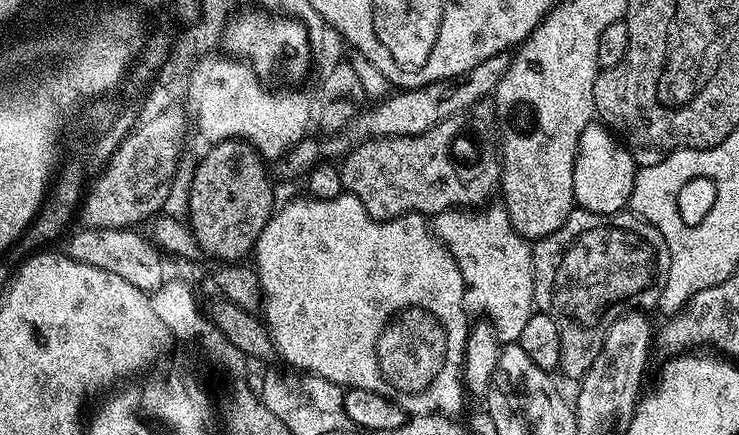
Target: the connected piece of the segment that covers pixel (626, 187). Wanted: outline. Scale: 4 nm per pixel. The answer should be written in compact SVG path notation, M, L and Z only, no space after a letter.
M603 123L588 124L586 130L582 130L576 151L573 201L588 212L607 216L623 212L629 207L637 171L632 153Z

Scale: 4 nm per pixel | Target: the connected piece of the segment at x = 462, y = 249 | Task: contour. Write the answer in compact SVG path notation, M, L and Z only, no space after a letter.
M503 203L491 204L473 208L451 207L447 212L438 212L434 217L434 231L436 237L447 246L454 262L458 262L458 270L464 283L465 309L472 314L477 312L480 315L477 317L486 318L497 333L508 332L507 339L516 342L519 341L526 322L530 322L534 301L538 296L536 275L532 269L532 250L529 241L514 230Z

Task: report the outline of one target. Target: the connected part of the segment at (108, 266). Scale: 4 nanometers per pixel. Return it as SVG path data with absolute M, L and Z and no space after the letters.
M81 227L80 232L71 233L72 241L66 247L67 255L90 266L98 266L100 270L110 270L120 278L126 278L131 285L138 286L143 292L153 293L163 286L166 279L164 273L164 260L166 256L161 249L147 235L144 236L129 228L86 228Z

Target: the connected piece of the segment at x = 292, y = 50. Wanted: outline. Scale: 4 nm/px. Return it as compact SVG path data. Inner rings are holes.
M244 12L224 25L222 48L229 57L246 62L261 78L277 72L288 84L296 84L308 76L308 67L314 64L310 33L303 20L292 14L271 16L268 12Z

